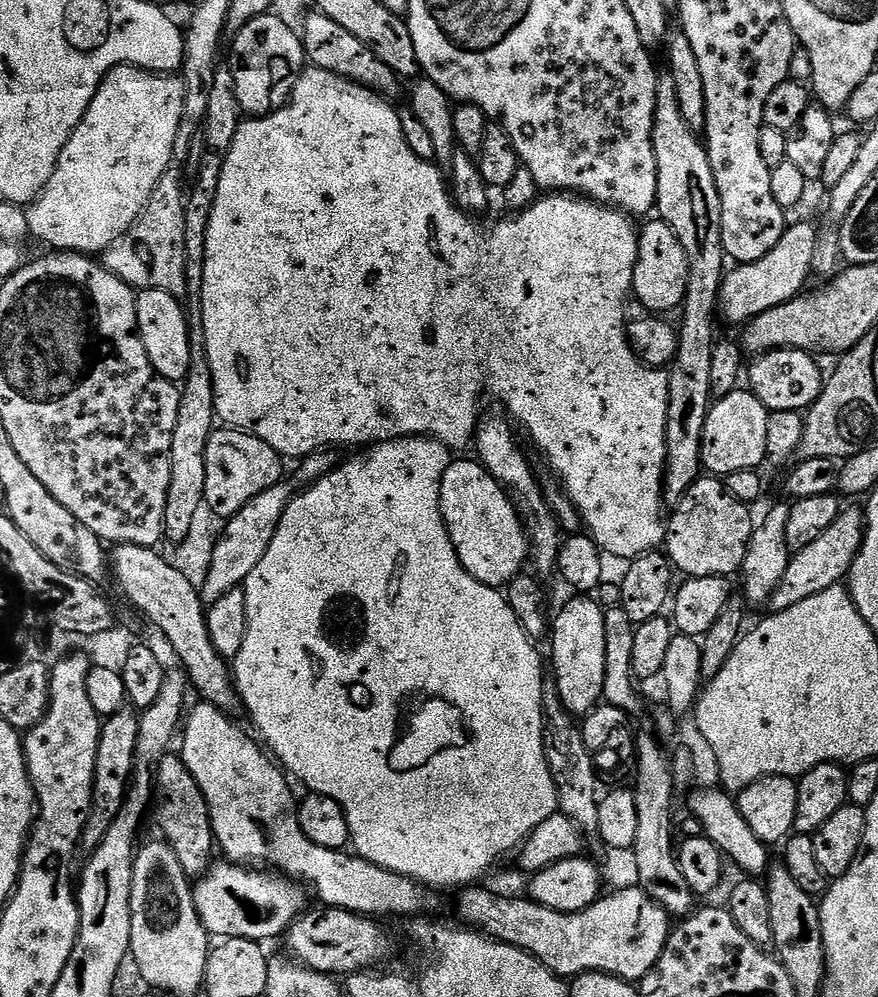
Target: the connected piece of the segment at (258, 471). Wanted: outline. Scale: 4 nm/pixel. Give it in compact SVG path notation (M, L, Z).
M220 426L215 429L206 442L204 451L206 458L206 486L204 487L204 503L207 511L227 518L238 514L250 498L258 498L262 490L270 490L285 475L282 458L266 442L239 428Z

